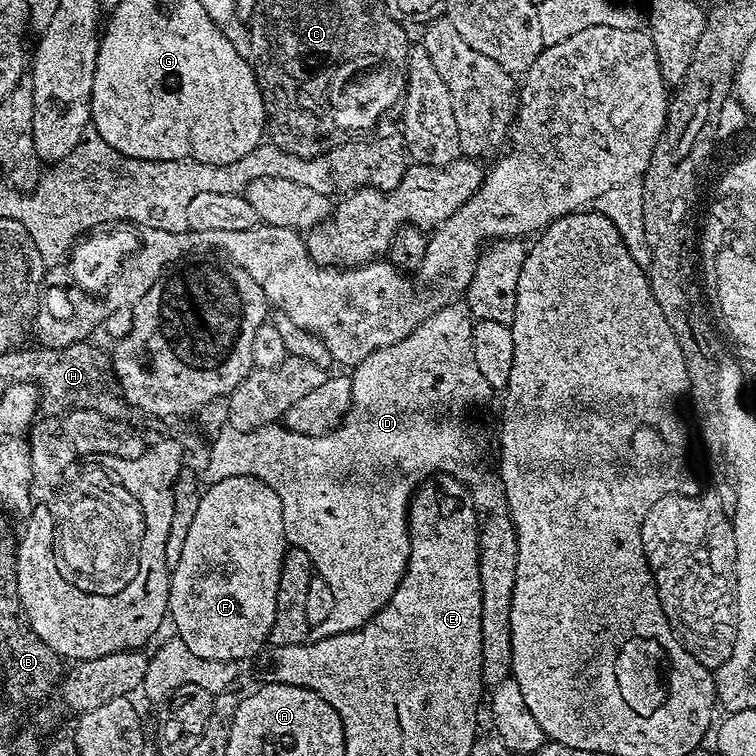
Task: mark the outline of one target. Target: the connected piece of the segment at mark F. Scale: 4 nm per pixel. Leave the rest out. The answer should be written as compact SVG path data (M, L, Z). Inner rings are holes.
M235 476L211 481L201 491L194 522L190 522L186 543L182 546L182 558L178 558L178 566L170 572L168 616L170 624L172 620L176 627L175 635L186 642L186 646L190 646L191 652L198 654L198 658L251 661L265 647L272 634L278 578L285 551L282 502L278 494L266 486L266 482L257 476Z

